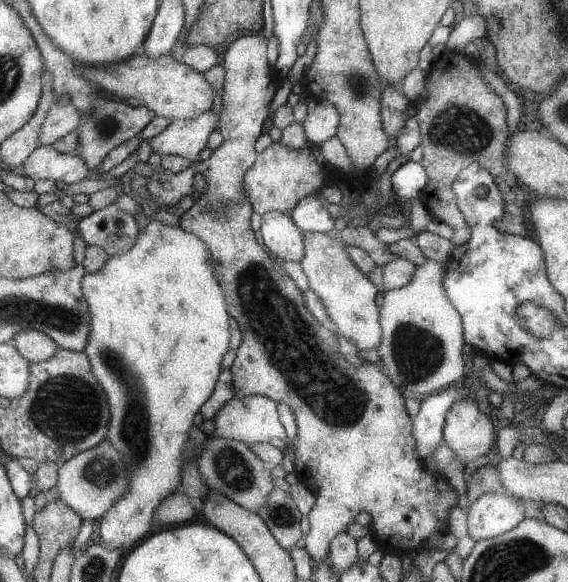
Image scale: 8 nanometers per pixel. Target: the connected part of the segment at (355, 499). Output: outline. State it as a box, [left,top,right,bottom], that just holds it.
[143,31,459,564]

